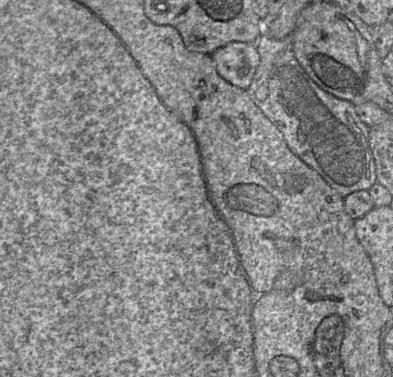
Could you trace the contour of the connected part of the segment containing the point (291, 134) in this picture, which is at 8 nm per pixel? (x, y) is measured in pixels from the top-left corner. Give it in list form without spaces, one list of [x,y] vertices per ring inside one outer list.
[[[263,32],[255,46],[260,61],[246,92],[282,133],[289,150],[318,173],[342,198],[355,191],[368,191],[376,184],[376,167],[369,147],[370,127],[361,121],[355,106],[324,91],[309,77],[294,56],[292,34],[275,39]]]

